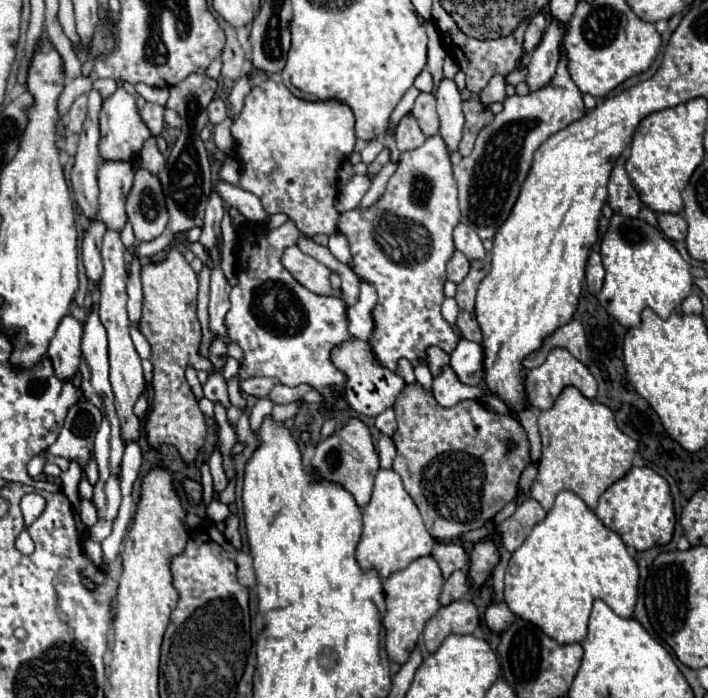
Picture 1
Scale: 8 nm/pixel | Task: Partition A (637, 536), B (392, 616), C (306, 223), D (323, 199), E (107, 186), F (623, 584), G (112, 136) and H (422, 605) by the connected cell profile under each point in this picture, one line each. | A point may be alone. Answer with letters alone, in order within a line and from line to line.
A
B H
C D
E
F
G

